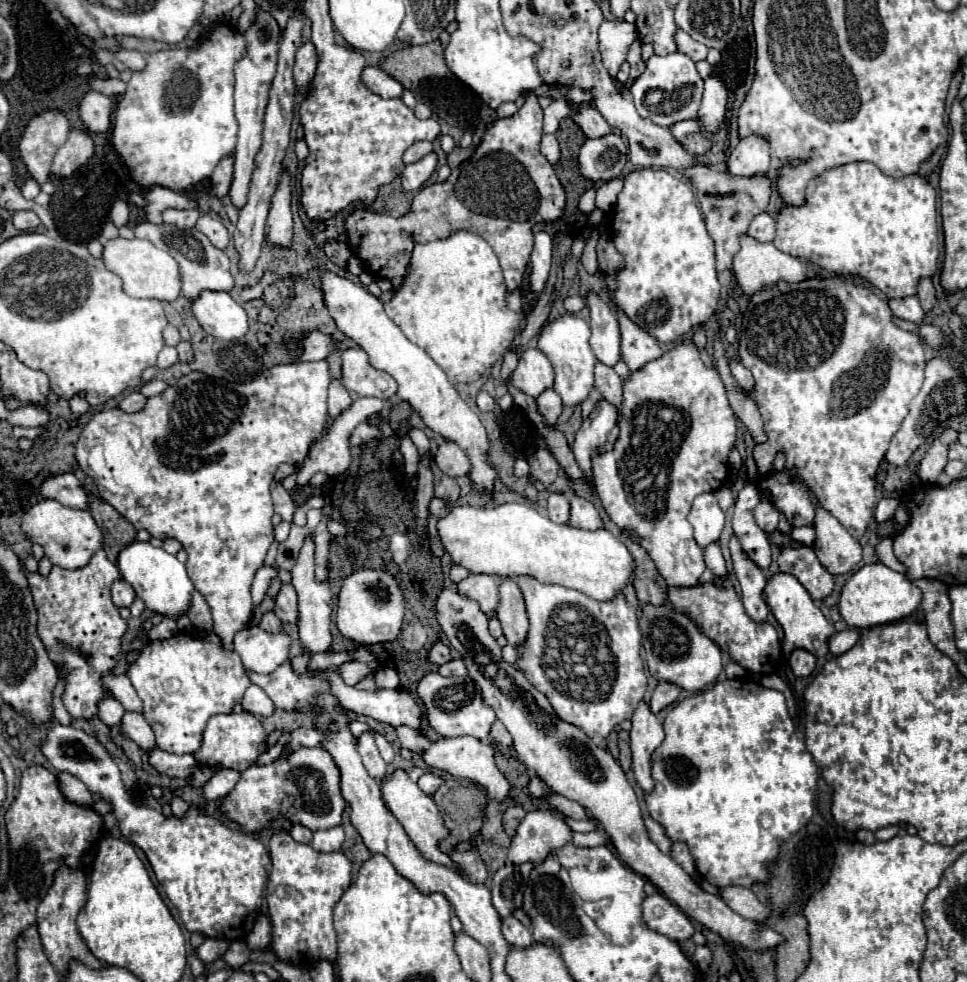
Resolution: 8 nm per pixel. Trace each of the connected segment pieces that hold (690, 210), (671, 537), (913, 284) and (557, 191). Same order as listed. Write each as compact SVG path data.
M641 168L627 174L615 204L613 242L615 248L623 254L625 264L615 274L617 288L609 290L609 298L641 330L651 334L655 340L669 344L679 340L691 328L703 326L713 316L721 292L715 272L715 246L689 184L677 180L667 170Z
M683 340L659 360L653 360L631 374L623 388L623 410L629 410L629 418L619 420L621 434L615 448L593 458L593 480L597 494L617 528L627 532L631 542L651 554L651 560L669 586L693 586L703 574L705 562L703 550L693 538L693 528L687 522L687 514L695 496L717 490L727 478L725 462L729 450L735 446L737 434L737 418L727 402L725 386L717 370L703 366L695 344L691 340Z
M851 162L851 164L843 164L831 170L825 170L823 174L815 176L805 190L805 202L801 206L791 206L791 204L783 204L781 210L777 212L777 236L773 240L773 244L781 250L787 252L791 256L797 258L805 258L817 266L821 266L827 272L839 274L839 276L859 276L861 280L865 280L867 284L875 286L877 290L881 290L887 298L903 298L903 296L913 296L917 294L917 284L921 278L933 278L933 274L937 272L937 258L939 258L939 240L938 240L938 213L937 213L937 194L933 190L933 186L929 184L927 178L919 176L919 174L907 174L903 178L891 178L885 176L875 164L871 162Z
M527 90L523 96L525 104L511 118L497 120L469 160L457 166L445 182L425 186L413 198L409 214L393 218L389 214L357 210L347 218L351 250L365 262L367 272L377 278L387 278L393 288L399 288L407 276L411 250L417 242L423 244L435 238L447 238L455 230L467 230L479 234L495 250L507 292L519 288L533 250L533 226L561 218L565 206L563 186L553 166L539 152L543 110L537 94Z

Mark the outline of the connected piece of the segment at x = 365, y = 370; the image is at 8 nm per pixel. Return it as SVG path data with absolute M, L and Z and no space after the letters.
M347 348L341 352L343 360L343 386L359 396L393 398L397 394L397 382L383 370L369 364L369 356L363 348Z

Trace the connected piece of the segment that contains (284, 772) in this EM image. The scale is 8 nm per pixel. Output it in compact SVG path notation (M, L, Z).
M301 748L287 754L285 760L275 760L267 766L249 766L245 772L241 772L241 780L223 802L223 812L247 832L257 832L279 814L291 822L311 828L313 832L327 830L341 824L347 806L345 798L341 796L339 778L339 768L327 750Z

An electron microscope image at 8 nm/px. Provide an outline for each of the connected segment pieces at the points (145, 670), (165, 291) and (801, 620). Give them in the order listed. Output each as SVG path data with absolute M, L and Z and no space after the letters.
M179 632L167 640L149 640L131 664L129 680L143 700L143 716L155 732L157 748L171 754L193 754L203 740L205 724L215 714L229 714L251 686L241 658L191 634Z
M113 238L107 242L103 252L105 266L115 272L123 280L123 290L129 296L135 298L157 298L165 302L173 302L181 294L181 278L179 278L179 264L171 254L165 250L155 248L147 240L125 240L125 238Z
M791 574L771 576L771 580L767 582L767 588L765 588L765 596L767 596L767 602L769 602L777 622L781 624L781 628L785 632L785 642L783 642L785 656L789 656L797 648L803 648L815 656L827 656L829 638L835 634L835 628L833 628L833 624L829 624L825 620L821 608L811 600L809 592L799 584L799 580L795 576L791 576Z

